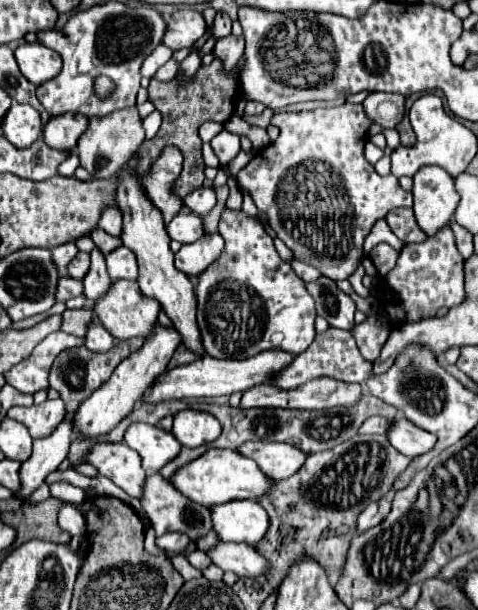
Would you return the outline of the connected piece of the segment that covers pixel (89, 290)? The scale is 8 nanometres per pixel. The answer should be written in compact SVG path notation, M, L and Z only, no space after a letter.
M94 248L90 252L92 256L92 264L88 274L84 276L84 296L88 298L88 304L94 304L96 298L100 298L112 284L108 272L106 272L106 262L104 262L104 254L100 248Z

